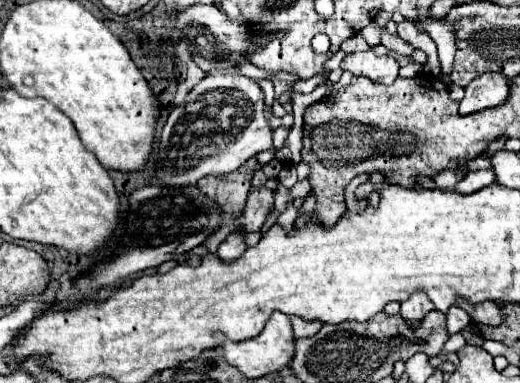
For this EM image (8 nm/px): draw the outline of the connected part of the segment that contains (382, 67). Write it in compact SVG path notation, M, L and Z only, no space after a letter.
M363 51L363 53L349 53L341 61L341 69L349 71L353 75L363 75L369 77L375 83L391 85L397 79L399 65L391 55L375 55L373 51Z

